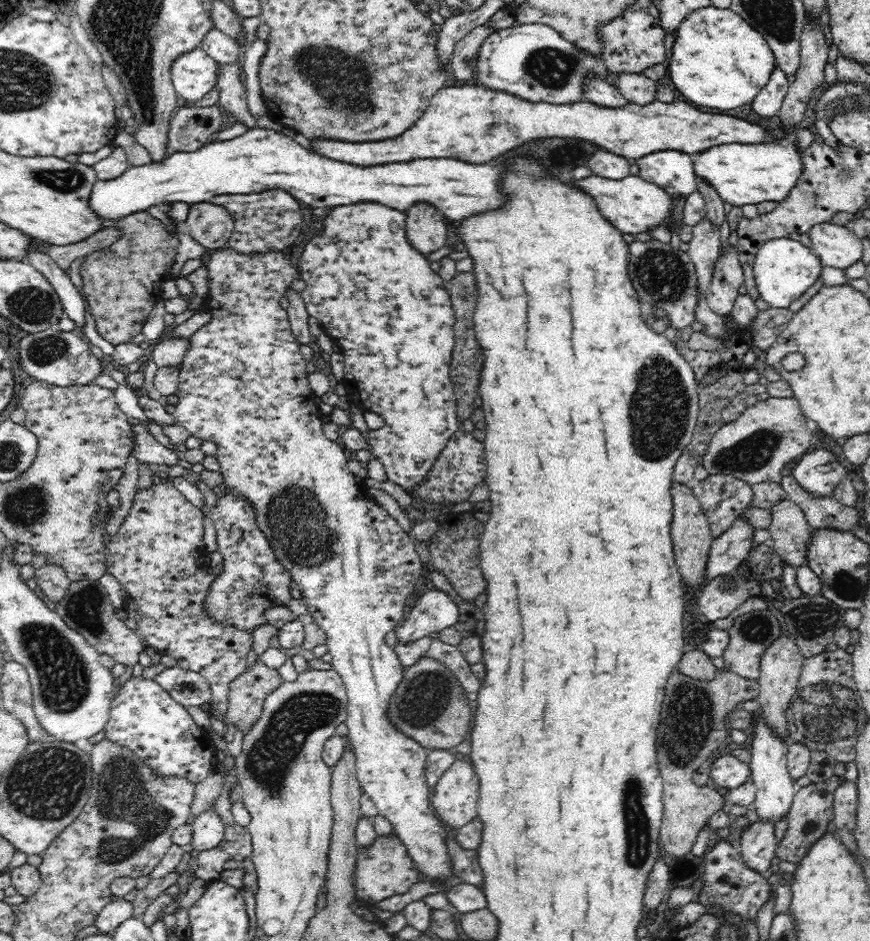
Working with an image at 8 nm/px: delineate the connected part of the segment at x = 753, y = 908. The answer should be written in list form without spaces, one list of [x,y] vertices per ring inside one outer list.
[[[718,840],[710,852],[706,853],[704,861],[705,874],[700,881],[702,888],[700,888],[698,902],[708,907],[724,908],[726,911],[740,914],[743,918],[756,918],[758,910],[770,898],[771,887],[768,884],[767,875],[748,868],[738,848],[726,840],[720,840],[720,842]]]

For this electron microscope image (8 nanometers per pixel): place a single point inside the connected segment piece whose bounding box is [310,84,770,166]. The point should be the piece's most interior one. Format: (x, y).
(472, 123)

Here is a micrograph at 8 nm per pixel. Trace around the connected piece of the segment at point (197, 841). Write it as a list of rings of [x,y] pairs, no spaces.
[[[214,804],[206,812],[198,814],[196,819],[191,823],[193,853],[202,852],[202,850],[210,850],[216,848],[222,842],[225,826],[222,819],[216,814]]]

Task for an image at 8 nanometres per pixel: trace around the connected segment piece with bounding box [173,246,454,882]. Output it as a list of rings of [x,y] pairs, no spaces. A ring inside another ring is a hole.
[[[225,246],[222,249],[216,249],[216,252],[210,254],[210,259],[206,265],[208,269],[208,293],[205,296],[204,304],[206,311],[212,314],[212,320],[202,326],[192,336],[190,336],[190,346],[184,354],[182,362],[179,364],[179,379],[177,382],[178,402],[173,412],[177,424],[182,425],[188,432],[196,438],[210,440],[215,442],[217,452],[214,455],[219,462],[219,471],[223,476],[223,482],[231,492],[236,492],[240,497],[244,497],[252,508],[255,510],[256,521],[260,529],[267,536],[272,545],[272,551],[284,566],[284,569],[291,575],[291,580],[300,587],[302,593],[301,600],[306,605],[313,620],[327,634],[327,645],[330,655],[332,655],[332,667],[343,680],[345,691],[347,692],[347,713],[346,719],[348,726],[349,744],[354,747],[353,751],[356,757],[357,779],[359,780],[362,790],[374,802],[380,816],[387,818],[392,825],[393,832],[402,841],[406,847],[409,857],[414,861],[415,867],[426,876],[427,880],[432,882],[446,882],[452,878],[452,859],[448,855],[446,847],[446,836],[448,828],[431,806],[431,790],[425,777],[425,762],[427,758],[427,749],[422,747],[418,741],[402,733],[388,719],[388,702],[396,692],[400,680],[404,678],[405,667],[402,666],[396,652],[384,641],[384,636],[392,629],[396,628],[407,611],[408,600],[412,597],[412,592],[418,584],[422,572],[422,562],[416,546],[410,538],[410,534],[405,533],[397,522],[375,502],[372,498],[364,498],[365,490],[360,489],[360,484],[354,481],[354,474],[348,469],[346,463],[348,460],[344,455],[344,449],[336,441],[326,437],[323,431],[321,414],[319,413],[318,404],[316,403],[317,394],[311,389],[306,373],[306,363],[300,355],[300,343],[291,331],[290,320],[288,319],[287,310],[280,307],[280,298],[285,296],[286,289],[290,287],[294,280],[294,261],[282,253],[280,250],[270,250],[270,252],[254,252],[254,254],[239,254],[235,250]]]

